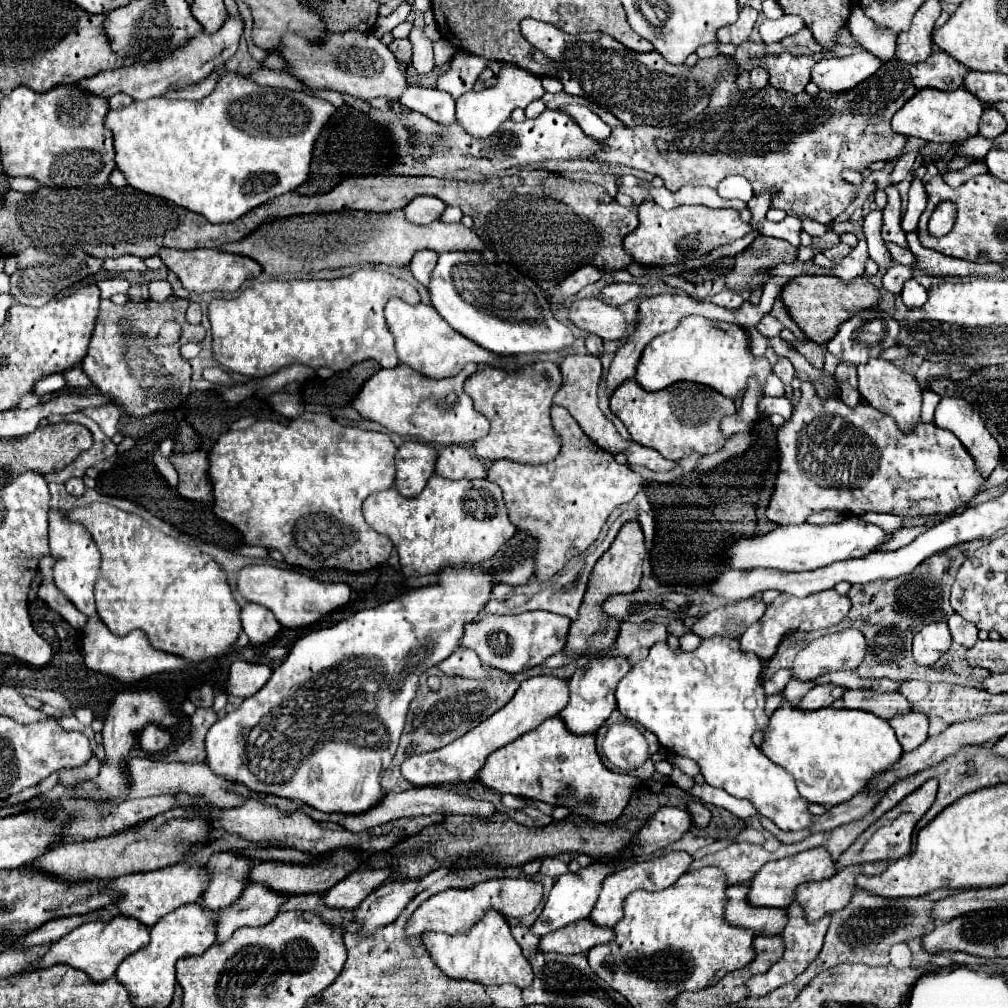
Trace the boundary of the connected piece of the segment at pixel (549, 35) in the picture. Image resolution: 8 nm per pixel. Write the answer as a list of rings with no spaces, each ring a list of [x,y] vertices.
[[[523,19],[521,33],[535,49],[543,51],[557,63],[559,81],[563,83],[565,93],[585,97],[591,103],[609,109],[627,127],[667,127],[689,121],[705,111],[711,95],[711,83],[727,67],[727,59],[721,55],[699,59],[693,67],[671,65],[657,51],[631,51],[605,33],[569,35],[535,19]]]

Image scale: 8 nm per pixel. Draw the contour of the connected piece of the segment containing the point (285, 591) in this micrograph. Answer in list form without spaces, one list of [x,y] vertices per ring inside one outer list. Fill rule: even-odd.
[[[271,565],[243,567],[235,575],[235,585],[237,585],[237,591],[247,601],[267,607],[269,611],[273,611],[277,621],[289,629],[305,627],[305,625],[319,621],[325,613],[329,613],[337,607],[343,607],[351,597],[351,589],[345,583],[321,583],[321,581],[301,575],[293,569],[279,569],[279,567],[271,567]]]

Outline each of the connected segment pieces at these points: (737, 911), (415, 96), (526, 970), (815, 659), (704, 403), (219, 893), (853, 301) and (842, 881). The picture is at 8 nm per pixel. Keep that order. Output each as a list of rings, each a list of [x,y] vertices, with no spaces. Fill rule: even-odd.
[[[731,885],[727,887],[725,895],[725,921],[731,927],[741,927],[741,929],[751,929],[755,935],[781,935],[783,927],[787,923],[785,911],[771,909],[771,907],[751,907],[745,901],[747,895],[747,885]]]
[[[411,85],[403,91],[399,103],[411,111],[423,113],[435,123],[455,123],[455,99],[445,91]]]
[[[487,911],[487,915],[467,933],[467,935],[445,935],[445,933],[425,933],[425,947],[429,949],[435,963],[449,977],[471,979],[483,985],[503,985],[511,983],[525,989],[533,981],[533,971],[529,961],[523,957],[521,947],[515,943],[507,919],[497,911]]]
[[[857,629],[825,635],[803,647],[793,661],[793,677],[799,681],[817,679],[823,673],[857,669],[865,655],[865,639]]]
[[[633,379],[631,381],[623,381],[615,393],[611,395],[611,411],[623,421],[623,425],[627,427],[631,441],[651,447],[655,451],[659,451],[665,459],[669,461],[679,461],[691,453],[715,453],[719,451],[725,443],[727,443],[727,435],[723,435],[719,423],[725,415],[733,415],[735,413],[735,405],[731,399],[723,397],[721,393],[717,393],[715,389],[707,387],[707,385],[699,385],[699,383],[675,383],[669,385],[667,389],[661,391],[645,391],[641,385],[637,385]]]
[[[239,851],[213,853],[207,861],[209,885],[203,891],[199,905],[209,911],[219,911],[229,907],[247,887],[247,873],[251,861],[237,855]]]
[[[801,275],[793,277],[781,291],[781,299],[787,305],[787,311],[799,325],[799,329],[817,345],[825,345],[835,337],[841,323],[851,319],[851,315],[871,309],[879,305],[881,293],[875,285],[867,281],[867,277],[857,277],[853,283],[843,283],[837,277],[823,277],[823,275]]]
[[[885,863],[877,865],[851,865],[839,869],[831,879],[817,881],[817,883],[803,883],[795,891],[793,903],[797,903],[805,911],[805,921],[815,923],[823,915],[831,915],[839,909],[843,909],[853,891],[855,891],[855,877],[865,873],[869,875],[871,871],[881,871],[885,869]]]

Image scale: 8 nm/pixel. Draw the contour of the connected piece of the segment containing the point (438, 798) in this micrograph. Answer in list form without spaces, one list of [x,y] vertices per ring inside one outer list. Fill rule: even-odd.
[[[413,787],[409,791],[403,793],[385,793],[385,799],[381,799],[381,803],[367,811],[367,815],[323,815],[321,811],[315,811],[303,803],[295,803],[295,801],[287,801],[287,799],[279,799],[279,797],[267,797],[267,803],[275,803],[279,805],[283,811],[295,811],[295,809],[303,809],[307,815],[311,815],[317,821],[335,821],[341,823],[347,831],[367,831],[369,827],[393,821],[393,819],[401,819],[401,817],[419,817],[419,815],[433,815],[433,813],[443,813],[443,815],[477,815],[477,817],[491,817],[497,813],[497,807],[489,801],[477,801],[477,799],[467,799],[457,795],[451,789],[439,789],[439,787]]]

